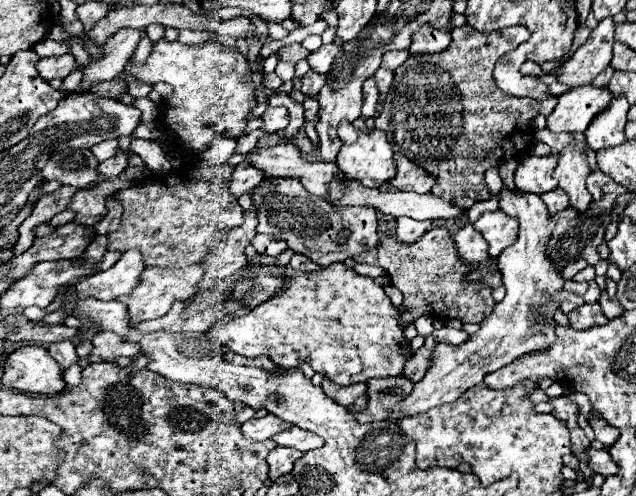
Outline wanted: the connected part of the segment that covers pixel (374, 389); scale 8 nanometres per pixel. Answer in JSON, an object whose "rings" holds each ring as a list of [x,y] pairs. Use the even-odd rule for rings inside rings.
{"rings":[[[402,374],[398,378],[372,378],[366,382],[366,386],[368,386],[368,406],[364,412],[354,414],[358,422],[388,420],[388,410],[396,402],[402,402],[412,392],[414,382]]]}

